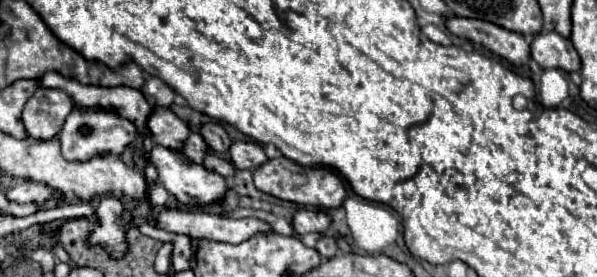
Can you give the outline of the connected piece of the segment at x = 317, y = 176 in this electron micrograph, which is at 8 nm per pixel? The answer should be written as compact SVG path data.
M283 156L267 160L259 168L255 168L253 180L261 192L267 192L275 198L289 200L289 202L303 204L303 206L319 206L319 208L331 210L331 208L341 206L341 202L345 198L343 182L335 172L331 172L327 168L305 168L305 166L299 166L299 164L283 158Z

